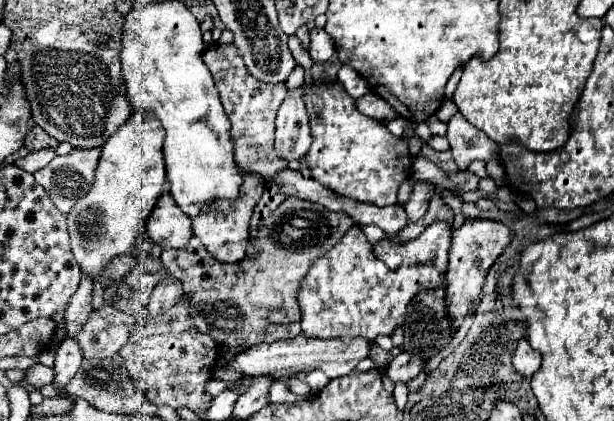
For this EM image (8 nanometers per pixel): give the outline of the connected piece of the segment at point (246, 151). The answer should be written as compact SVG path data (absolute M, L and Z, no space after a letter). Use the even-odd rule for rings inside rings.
M212 42L206 52L204 52L204 64L210 68L216 88L220 92L222 106L230 118L230 138L234 144L234 160L236 164L246 170L246 172L256 172L262 174L266 180L274 178L280 170L288 166L284 158L280 158L274 152L274 122L276 122L276 112L286 96L286 86L284 84L266 84L254 78L244 62L242 56L238 54L234 44L220 44ZM220 60L230 60L230 62L220 62Z

